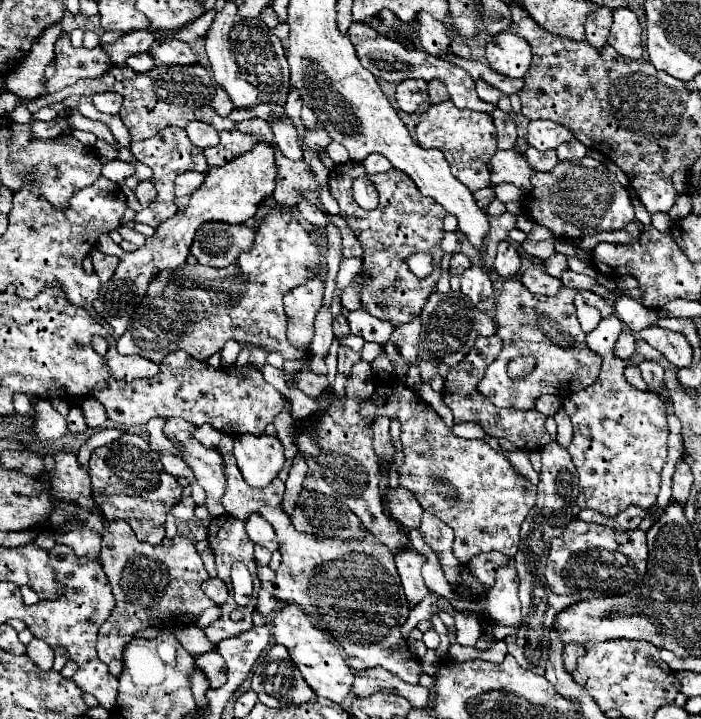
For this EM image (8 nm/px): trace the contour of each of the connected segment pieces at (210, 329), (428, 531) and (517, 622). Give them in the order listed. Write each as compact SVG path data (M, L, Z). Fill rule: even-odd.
M271 208L257 228L257 238L253 240L253 246L245 254L241 254L241 258L235 264L227 268L183 264L183 268L179 266L177 270L159 272L137 310L139 316L133 318L131 326L117 340L117 350L119 354L137 354L157 364L161 362L161 358L165 358L165 354L185 350L193 358L205 362L211 354L221 350L229 338L235 338L243 346L263 346L269 352L277 350L283 354L285 360L301 358L303 352L293 348L285 338L287 316L283 310L283 296L293 286L303 284L307 280L307 270L315 266L317 266L317 248L311 244L301 224L295 220L295 214L291 210Z
M423 512L421 516L421 534L425 538L425 542L433 548L433 552L441 558L443 564L443 572L445 578L449 582L457 580L457 570L455 566L459 564L459 560L453 556L451 552L451 544L453 544L453 530L449 530L447 524L443 524L441 520L435 518L435 514Z
M513 560L509 566L497 570L495 584L487 594L487 614L499 626L521 626L521 604L517 598L517 572Z

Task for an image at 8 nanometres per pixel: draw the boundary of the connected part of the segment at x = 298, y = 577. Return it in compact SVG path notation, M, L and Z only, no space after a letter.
M261 506L259 514L273 526L283 560L277 578L261 584L257 610L269 616L287 604L301 606L317 628L329 632L329 636L343 646L351 668L383 666L405 682L417 684L421 668L399 632L407 620L409 604L393 562L393 552L367 530L365 538L351 542L313 538L311 534L295 530L291 518L279 506Z

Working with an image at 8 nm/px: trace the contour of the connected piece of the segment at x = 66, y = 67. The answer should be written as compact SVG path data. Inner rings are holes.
M63 34L54 45L55 72L51 80L45 84L50 93L57 92L69 84L75 84L79 78L97 78L109 70L109 54L103 52L101 46L97 48L73 48L69 36Z

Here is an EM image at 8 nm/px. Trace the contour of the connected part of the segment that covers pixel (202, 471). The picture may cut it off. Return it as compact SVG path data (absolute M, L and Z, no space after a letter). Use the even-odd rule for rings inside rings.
M177 432L177 440L183 444L183 458L195 472L199 486L207 492L207 510L209 514L223 516L225 508L221 506L221 498L225 494L225 466L221 466L221 454L217 450L209 450L201 446L189 432Z

